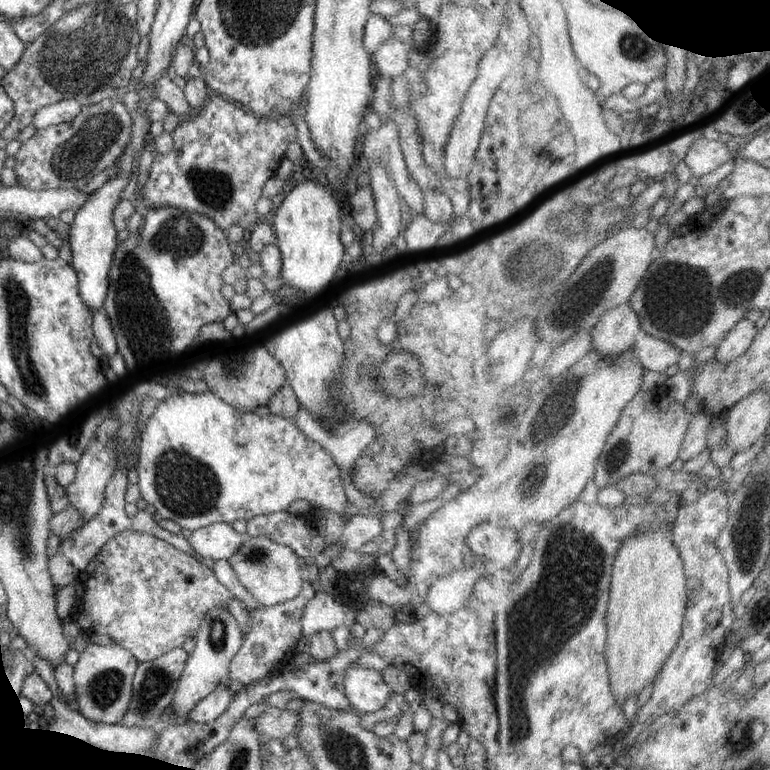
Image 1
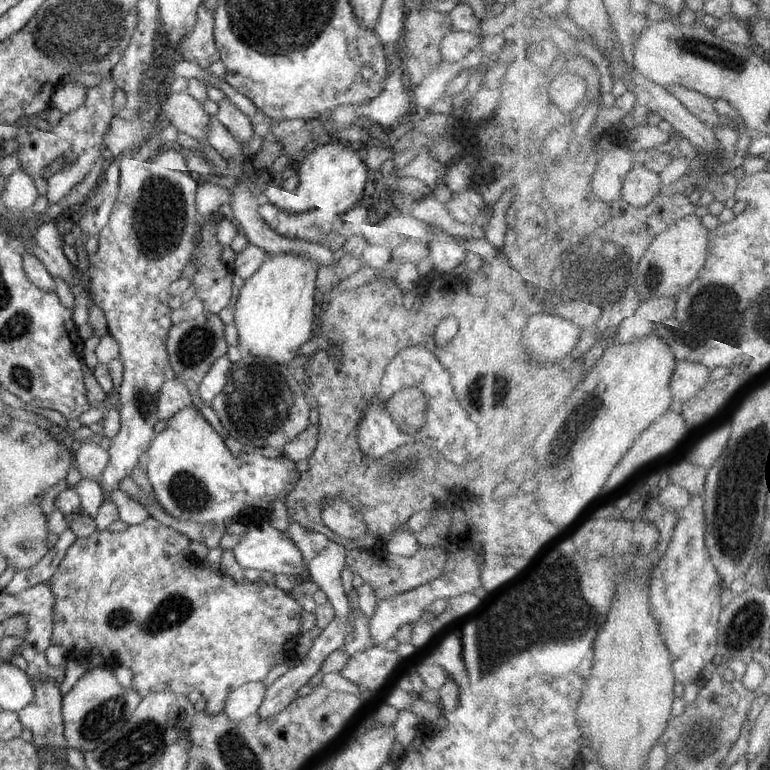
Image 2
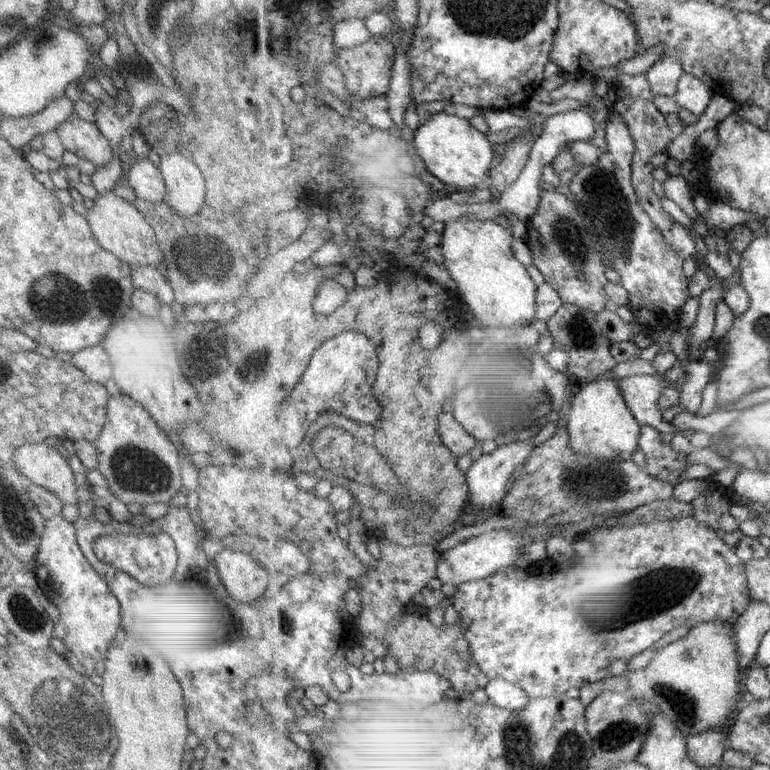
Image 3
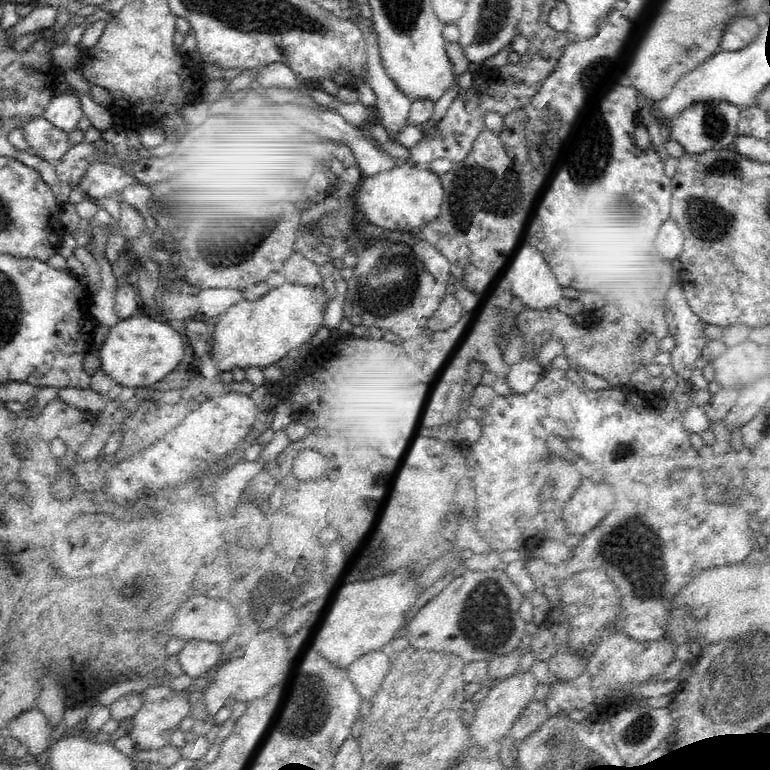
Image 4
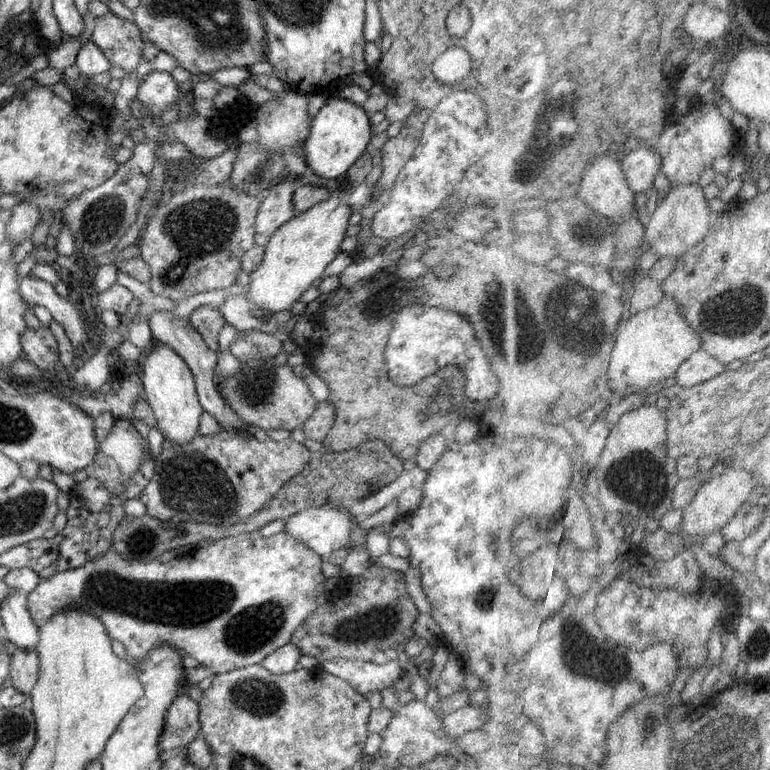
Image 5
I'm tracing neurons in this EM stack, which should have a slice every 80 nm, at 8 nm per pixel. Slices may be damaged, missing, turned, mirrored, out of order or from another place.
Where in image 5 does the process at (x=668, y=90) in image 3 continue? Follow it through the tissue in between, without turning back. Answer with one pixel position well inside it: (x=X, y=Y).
(x=115, y=38)

